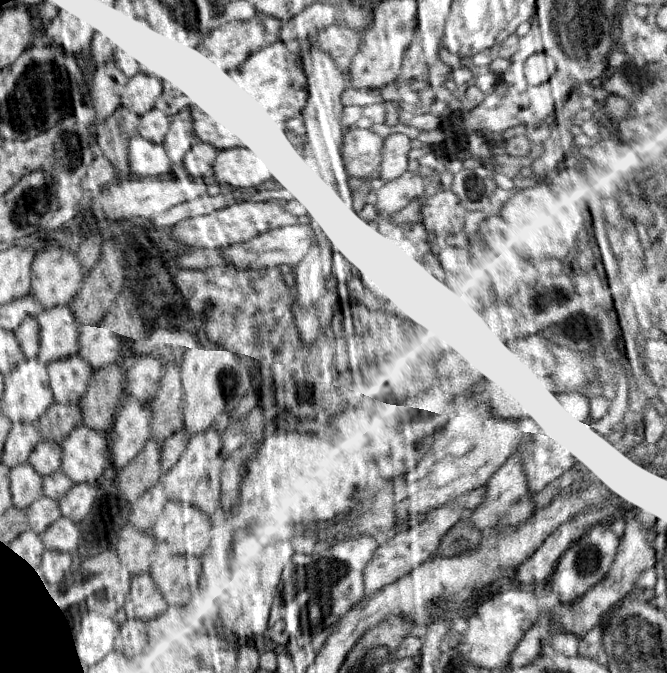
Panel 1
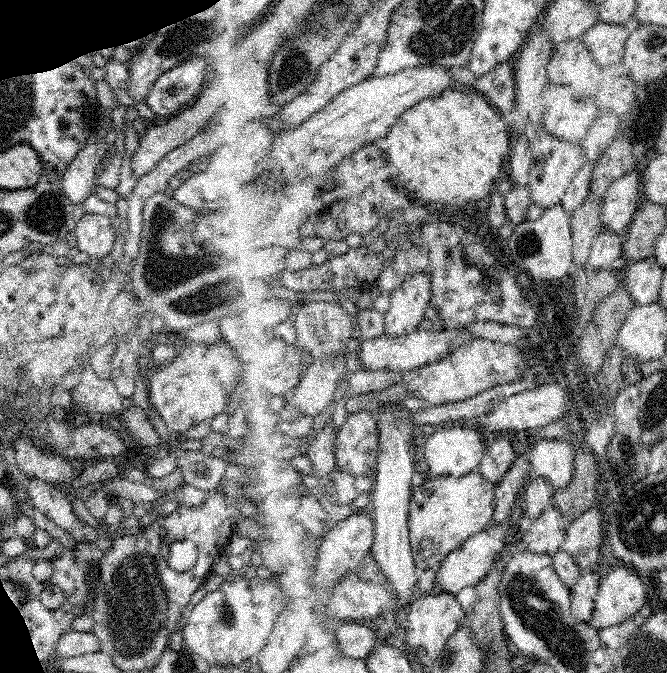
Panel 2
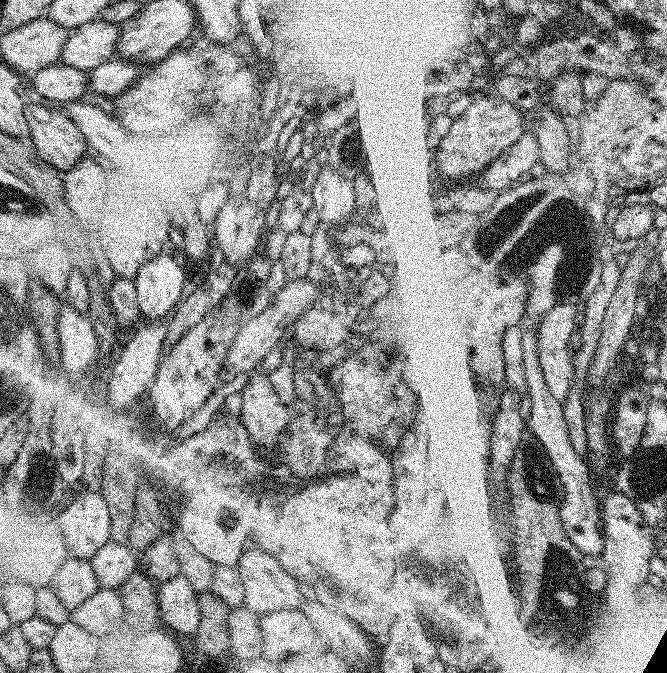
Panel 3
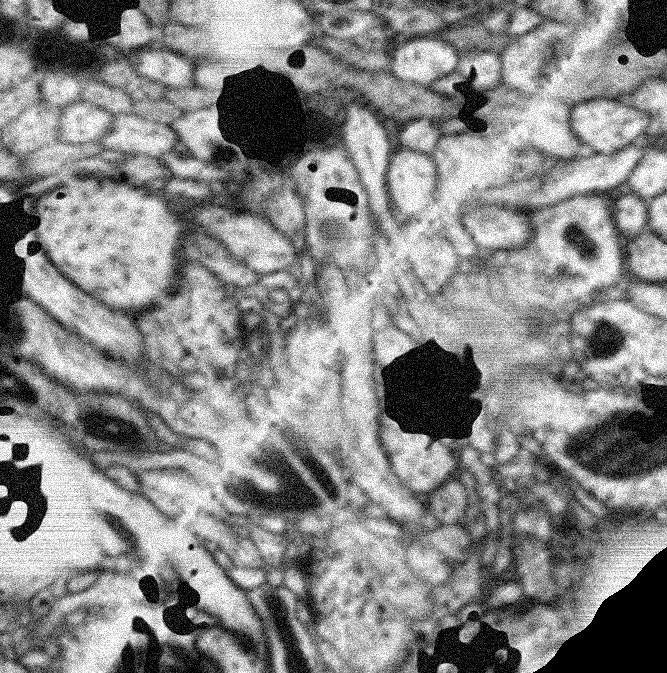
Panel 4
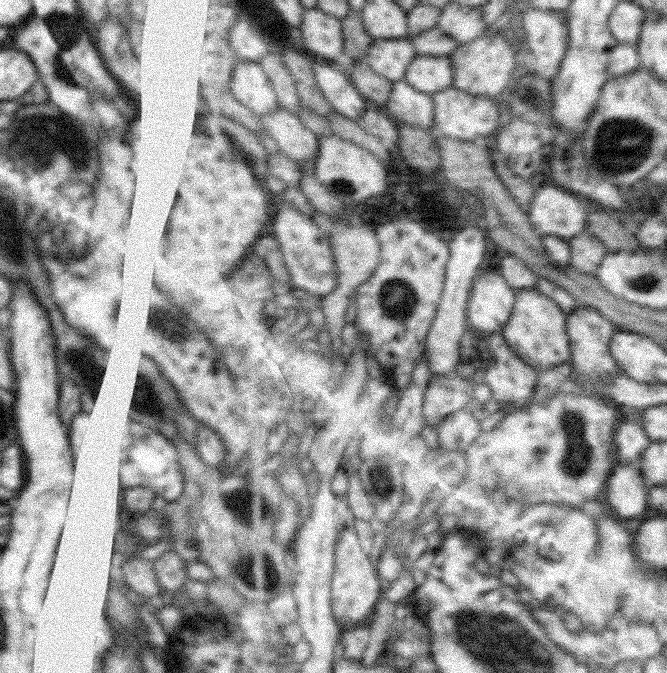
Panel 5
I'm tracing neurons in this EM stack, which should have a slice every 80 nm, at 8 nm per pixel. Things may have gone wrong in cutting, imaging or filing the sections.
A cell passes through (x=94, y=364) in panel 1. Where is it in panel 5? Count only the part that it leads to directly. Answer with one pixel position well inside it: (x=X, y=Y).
(x=413, y=108)

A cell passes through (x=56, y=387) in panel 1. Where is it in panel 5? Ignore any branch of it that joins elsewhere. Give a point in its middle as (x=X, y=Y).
(x=389, y=59)

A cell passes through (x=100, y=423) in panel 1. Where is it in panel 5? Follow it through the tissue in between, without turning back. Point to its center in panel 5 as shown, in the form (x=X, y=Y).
(x=375, y=87)

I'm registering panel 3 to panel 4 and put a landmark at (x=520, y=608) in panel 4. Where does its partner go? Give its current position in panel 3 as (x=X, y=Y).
(x=606, y=1)

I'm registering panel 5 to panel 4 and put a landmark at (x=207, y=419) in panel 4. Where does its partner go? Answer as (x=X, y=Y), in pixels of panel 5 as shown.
(x=228, y=416)

